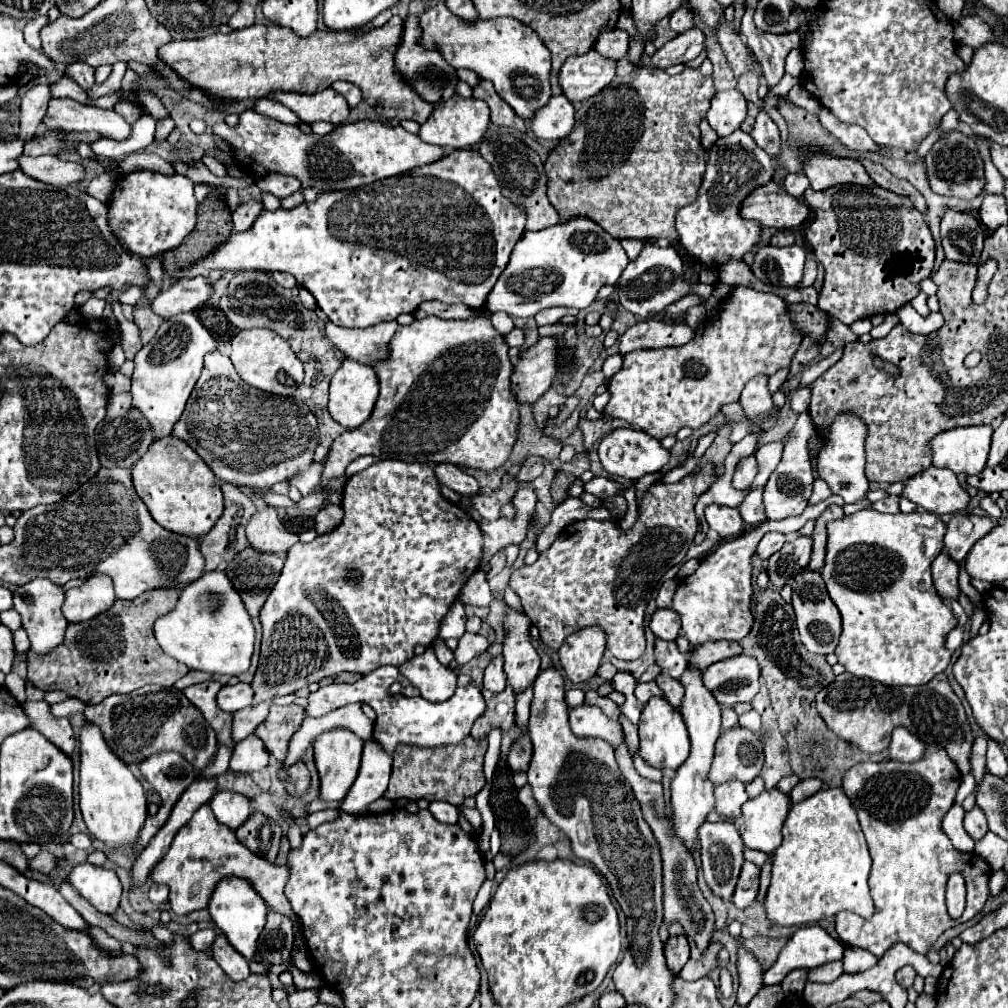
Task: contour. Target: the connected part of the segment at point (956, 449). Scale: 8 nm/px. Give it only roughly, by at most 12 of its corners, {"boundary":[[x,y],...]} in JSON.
{"boundary":[[991,425],[931,439],[933,465],[957,475],[983,471]]}

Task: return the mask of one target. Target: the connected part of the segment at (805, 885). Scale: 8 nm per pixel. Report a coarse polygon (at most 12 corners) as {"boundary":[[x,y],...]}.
{"boundary":[[847,795],[791,805],[767,917],[871,917],[871,857]]}

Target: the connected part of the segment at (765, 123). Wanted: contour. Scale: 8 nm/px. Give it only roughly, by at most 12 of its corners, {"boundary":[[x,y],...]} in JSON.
{"boundary":[[757,115],[749,135],[769,157],[779,157],[779,129]]}

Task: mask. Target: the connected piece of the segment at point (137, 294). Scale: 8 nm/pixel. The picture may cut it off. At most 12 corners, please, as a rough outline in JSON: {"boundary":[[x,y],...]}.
{"boundary":[[125,289],[119,295],[121,303],[137,305],[143,291],[141,289]]}

